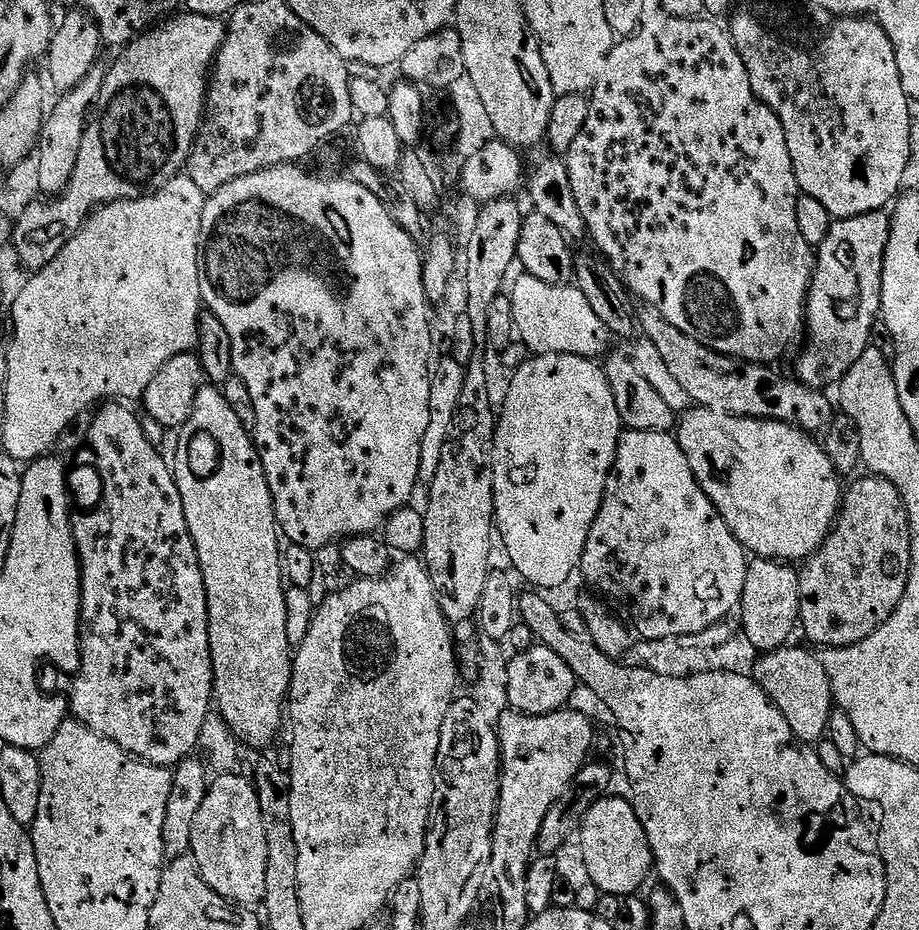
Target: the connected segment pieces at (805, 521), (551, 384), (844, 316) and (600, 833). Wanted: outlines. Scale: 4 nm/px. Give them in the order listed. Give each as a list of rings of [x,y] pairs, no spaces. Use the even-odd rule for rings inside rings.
[[[699,406],[689,409],[675,425],[676,441],[682,446],[682,454],[686,454],[686,462],[690,462],[690,470],[694,470],[698,486],[702,486],[718,514],[722,514],[745,553],[781,562],[803,562],[813,556],[835,524],[842,499],[842,477],[830,462],[823,443],[815,435],[786,422],[731,416]]]
[[[546,354],[545,356],[533,355],[531,358],[525,359],[524,364],[516,373],[512,376],[512,381],[508,384],[508,393],[504,396],[504,405],[499,405],[498,408],[498,419],[496,422],[496,437],[494,438],[494,450],[492,451],[492,481],[494,482],[494,510],[496,511],[494,517],[494,528],[498,533],[498,540],[504,543],[504,548],[508,551],[508,560],[516,567],[515,575],[528,583],[536,590],[548,590],[544,588],[560,588],[568,579],[571,578],[572,572],[574,573],[580,567],[580,559],[582,558],[582,550],[586,546],[586,538],[590,534],[590,526],[594,526],[594,518],[598,518],[598,510],[602,506],[602,498],[604,497],[604,491],[606,490],[606,478],[610,474],[610,470],[614,466],[614,458],[616,457],[616,451],[618,450],[618,442],[620,441],[620,434],[622,431],[622,423],[620,420],[618,406],[615,405],[614,393],[610,388],[610,383],[607,381],[606,374],[604,373],[603,367],[595,359],[587,356],[575,356],[574,354]]]
[[[887,211],[867,212],[836,220],[826,238],[818,245],[814,256],[812,284],[808,288],[806,309],[806,343],[799,349],[795,379],[811,388],[827,389],[827,384],[839,385],[840,379],[869,348],[872,327],[878,324],[882,298],[882,262],[886,258],[886,242],[890,238],[891,215]]]
[[[605,794],[600,797],[580,823],[578,841],[580,840],[580,856],[584,859],[584,868],[588,871],[587,879],[606,896],[635,896],[640,887],[648,880],[648,872],[653,871],[652,851],[646,838],[646,830],[642,830],[642,822],[638,822],[638,814],[634,814],[631,799],[618,802],[618,794]]]

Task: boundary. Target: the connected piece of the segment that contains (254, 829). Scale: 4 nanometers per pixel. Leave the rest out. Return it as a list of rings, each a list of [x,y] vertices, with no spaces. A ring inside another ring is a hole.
[[[220,774],[209,783],[208,793],[202,798],[202,806],[198,806],[198,818],[194,822],[194,834],[192,835],[191,857],[195,860],[200,877],[206,882],[206,886],[210,886],[210,890],[214,890],[222,898],[231,900],[233,904],[241,906],[256,906],[261,903],[266,894],[266,829],[262,826],[262,806],[258,806],[258,794],[256,793],[256,785],[251,779],[248,780],[241,774]]]

